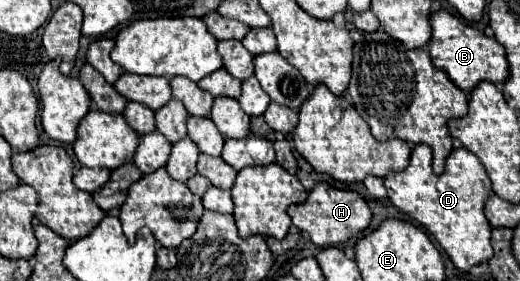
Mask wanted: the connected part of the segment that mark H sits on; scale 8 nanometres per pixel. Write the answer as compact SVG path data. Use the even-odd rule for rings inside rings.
M318 183L314 191L308 193L306 203L292 205L288 209L288 215L292 219L292 225L296 225L300 231L308 233L312 243L318 247L336 247L346 243L348 239L356 237L364 229L368 229L372 221L372 211L366 205L366 201L354 193L354 191L340 191L334 189L328 183Z

